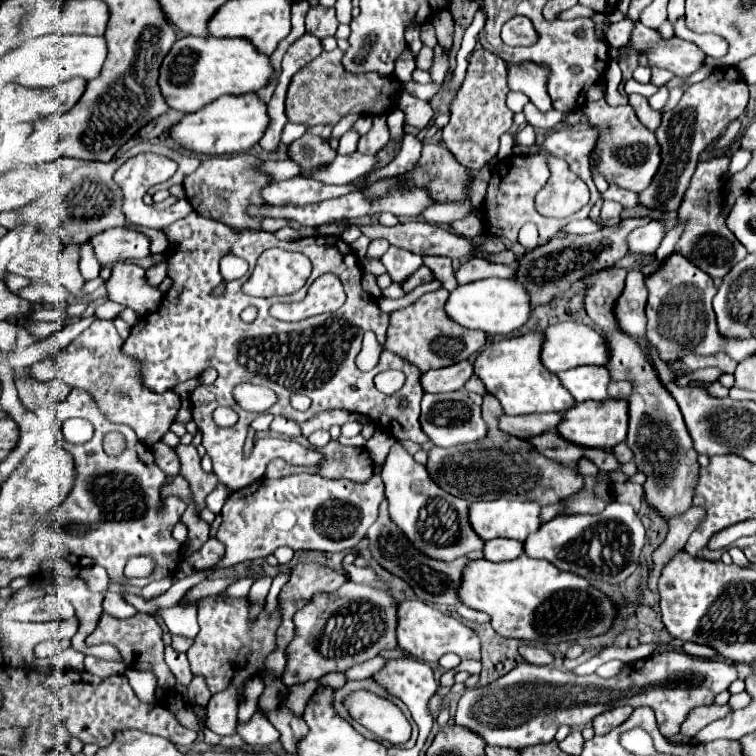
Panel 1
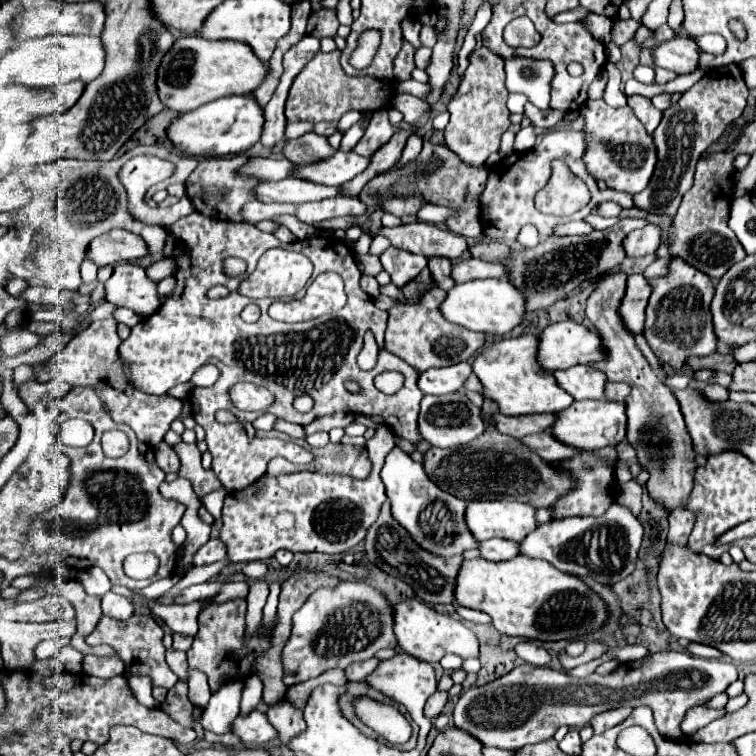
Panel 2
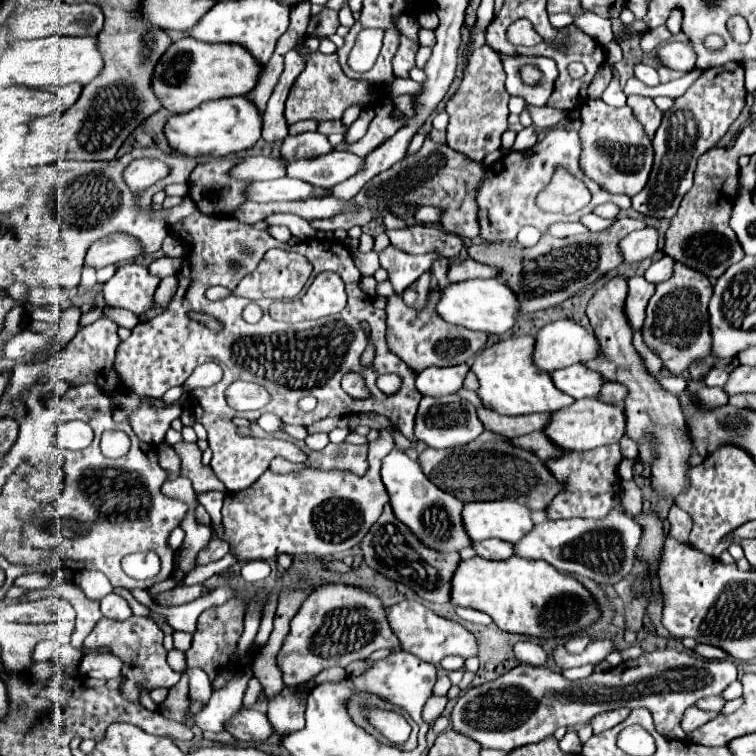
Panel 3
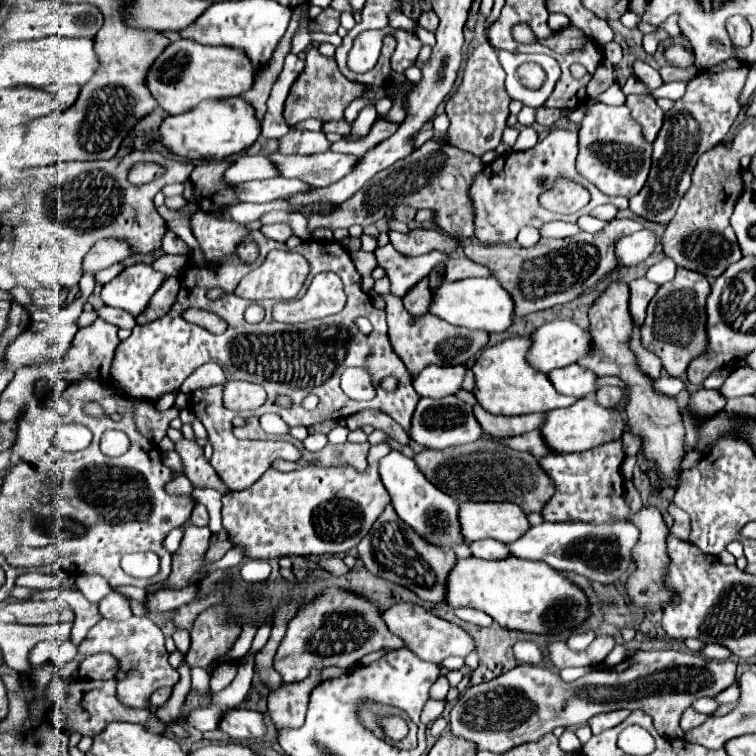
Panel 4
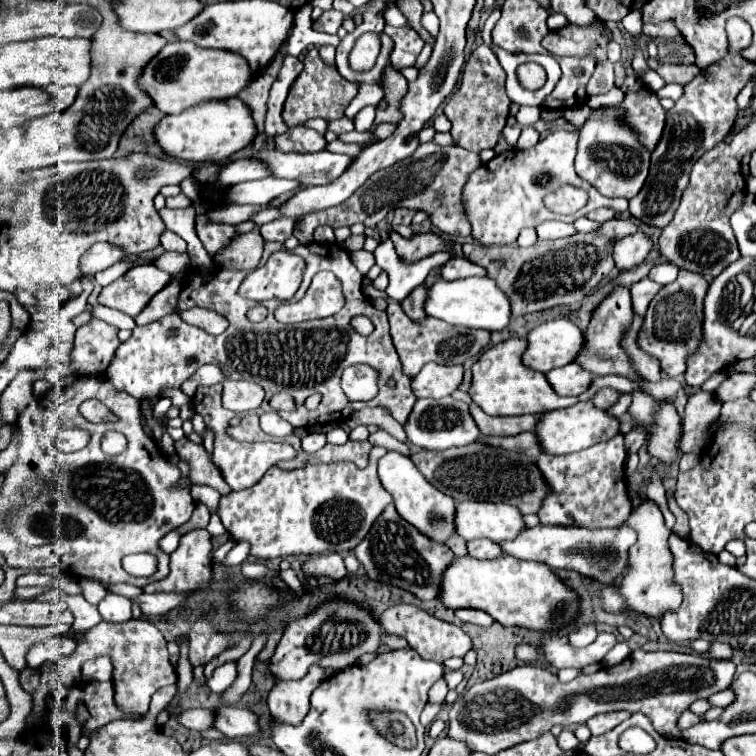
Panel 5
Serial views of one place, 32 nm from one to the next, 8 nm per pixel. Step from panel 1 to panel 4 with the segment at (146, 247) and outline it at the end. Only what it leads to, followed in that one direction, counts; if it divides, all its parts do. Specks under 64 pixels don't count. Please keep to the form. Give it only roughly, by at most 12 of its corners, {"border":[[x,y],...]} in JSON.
{"border":[[100,240],[86,252],[82,270],[94,274],[130,256],[126,244]]}

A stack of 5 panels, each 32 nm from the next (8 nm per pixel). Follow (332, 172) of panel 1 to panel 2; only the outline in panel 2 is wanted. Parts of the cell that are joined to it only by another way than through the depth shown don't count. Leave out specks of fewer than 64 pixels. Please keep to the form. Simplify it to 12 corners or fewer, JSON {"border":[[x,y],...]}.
{"border":[[336,152],[314,164],[294,164],[292,176],[340,186],[368,166],[368,158]]}

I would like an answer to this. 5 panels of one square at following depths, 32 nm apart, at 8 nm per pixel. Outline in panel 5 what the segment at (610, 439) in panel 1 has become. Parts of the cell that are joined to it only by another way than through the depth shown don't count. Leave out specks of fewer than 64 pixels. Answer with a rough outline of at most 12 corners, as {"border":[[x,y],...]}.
{"border":[[578,402],[544,412],[544,454],[570,454],[620,432],[620,420]]}

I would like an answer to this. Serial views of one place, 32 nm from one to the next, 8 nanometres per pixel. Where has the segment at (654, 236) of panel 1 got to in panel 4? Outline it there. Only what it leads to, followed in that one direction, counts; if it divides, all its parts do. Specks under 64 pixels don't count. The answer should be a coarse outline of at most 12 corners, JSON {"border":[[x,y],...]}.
{"border":[[640,230],[616,242],[620,266],[644,262],[656,246],[652,232]]}

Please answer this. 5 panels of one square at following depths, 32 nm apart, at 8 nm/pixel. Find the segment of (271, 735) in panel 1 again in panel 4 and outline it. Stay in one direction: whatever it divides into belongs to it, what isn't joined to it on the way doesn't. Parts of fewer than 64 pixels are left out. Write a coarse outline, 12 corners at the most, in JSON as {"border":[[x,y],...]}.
{"border":[[232,708],[218,728],[234,740],[262,738],[262,714]]}

